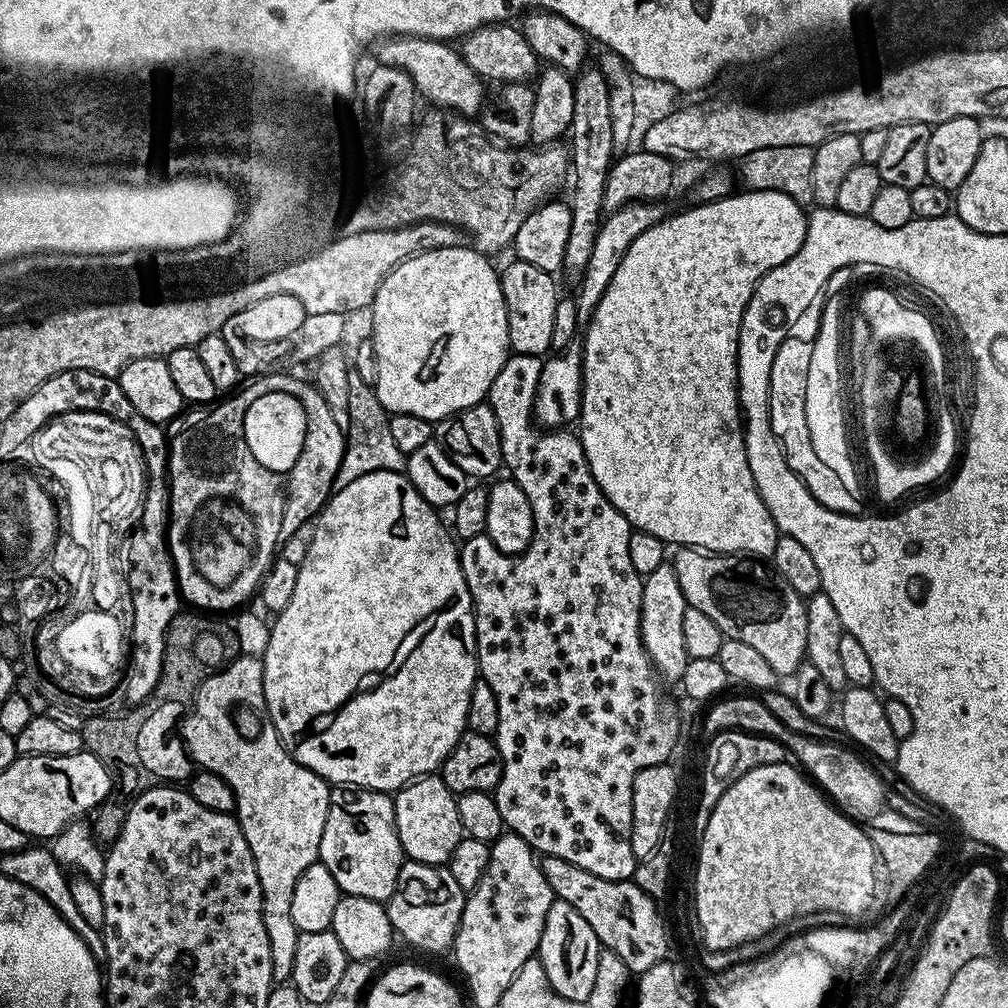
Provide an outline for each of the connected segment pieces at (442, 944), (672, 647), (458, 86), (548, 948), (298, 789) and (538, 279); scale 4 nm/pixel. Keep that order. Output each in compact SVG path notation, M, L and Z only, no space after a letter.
M405 859L394 894L386 902L393 933L424 952L449 951L456 943L465 899L466 893L454 882L448 867Z
M666 562L654 570L654 574L643 577L642 586L642 610L640 611L640 633L644 648L648 651L648 656L652 659L652 666L665 681L679 682L682 674L686 670L689 659L686 654L686 641L682 635L682 614L686 614L688 604L682 594L682 586L678 586L678 574L674 574L674 566Z
M420 36L391 37L379 43L376 47L376 62L379 65L396 67L412 78L415 91L419 92L428 100L430 104L444 110L452 111L457 115L470 118L472 114L477 115L486 102L484 98L485 81L477 75L476 71L464 60L459 51L449 43L441 40L422 39Z
M553 899L546 914L542 938L538 949L538 959L546 970L550 986L562 998L583 1005L590 998L594 977L598 971L598 954L602 950L598 938L582 915L569 902Z
M241 654L220 671L206 677L183 721L182 737L191 759L203 771L221 776L234 790L234 815L240 821L240 829L250 846L250 854L258 870L258 882L262 886L262 922L266 922L266 938L270 938L272 979L276 982L291 981L300 931L294 926L294 918L290 918L290 901L294 898L294 886L298 886L298 878L302 878L302 870L320 859L330 785L297 762L280 741L264 701L264 662L258 656Z
M513 259L512 265L500 276L508 311L508 342L513 353L543 357L552 348L554 314L558 303L553 273L538 270L530 262Z

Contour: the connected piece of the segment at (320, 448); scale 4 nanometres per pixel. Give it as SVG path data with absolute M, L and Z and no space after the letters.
M328 408L319 410L309 410L306 414L306 442L302 442L302 454L298 454L298 462L294 462L294 466L286 474L288 480L288 492L284 496L284 517L282 518L282 530L280 531L281 541L290 538L290 534L294 534L299 528L303 528L319 513L324 507L324 503L328 501L328 497L332 495L334 489L332 483L338 474L338 466L342 466L343 447L338 446L338 422L334 419L334 413Z

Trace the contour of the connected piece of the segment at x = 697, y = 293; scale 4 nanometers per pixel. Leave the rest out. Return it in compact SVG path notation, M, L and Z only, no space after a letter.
M738 192L720 200L697 203L697 208L688 208L677 216L665 215L664 219L650 226L646 234L638 234L630 250L626 250L626 258L622 258L610 286L606 288L606 294L602 294L587 321L588 329L582 332L584 385L578 435L590 474L594 474L594 482L598 482L602 494L606 494L606 498L626 517L633 529L654 534L668 546L691 546L709 554L747 554L753 558L768 558L776 548L778 529L770 510L766 510L762 502L754 474L750 474L748 448L744 445L746 428L742 423L738 374L740 329L744 327L744 311L757 282L774 270L774 266L782 266L782 262L786 262L802 246L808 229L808 216L798 201L781 192Z

